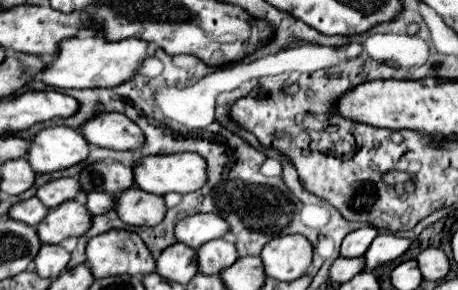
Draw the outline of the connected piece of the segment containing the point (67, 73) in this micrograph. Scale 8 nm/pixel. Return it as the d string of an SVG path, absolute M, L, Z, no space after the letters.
M102 35L72 37L60 43L60 55L48 63L48 67L38 75L40 81L58 89L94 89L94 87L116 87L130 81L138 73L138 65L150 57L148 43L140 39L108 41Z

